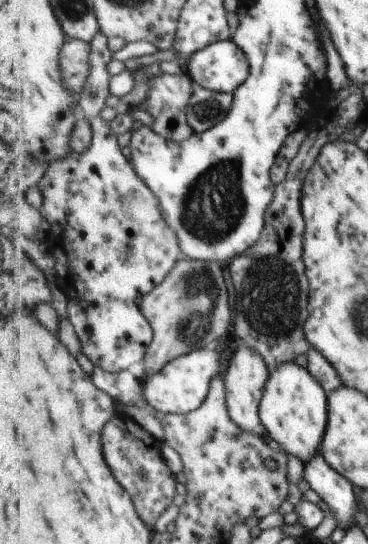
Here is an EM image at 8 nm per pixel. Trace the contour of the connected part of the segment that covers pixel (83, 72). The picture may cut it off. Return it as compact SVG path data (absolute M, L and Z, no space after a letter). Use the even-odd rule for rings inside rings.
M68 38L62 47L61 57L66 87L80 96L92 72L92 44Z

